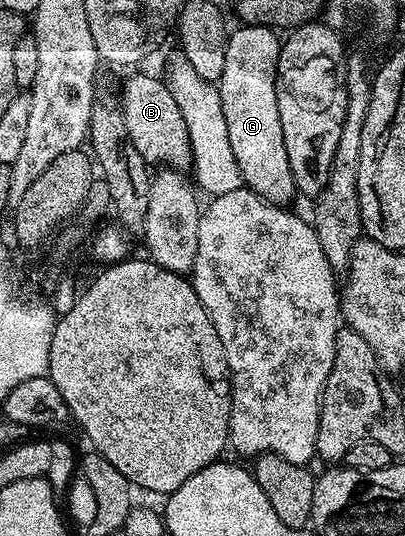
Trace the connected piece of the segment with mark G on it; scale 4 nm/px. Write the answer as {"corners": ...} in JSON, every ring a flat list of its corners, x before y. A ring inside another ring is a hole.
{"corners":[[246,24,236,25,236,30,232,29,227,35,227,47,225,48,225,68,221,68,221,76,217,83,221,98,221,109,225,114,225,123,228,129,229,145,233,148,240,174,243,177,243,186,251,190,257,196,261,196,267,202,272,202,275,206,286,207,287,201,291,197,296,197,295,181,293,180,293,168,289,168,289,156,285,152,285,136,281,136,281,116,277,112,277,60,279,59,279,47,281,38,272,27,269,26,249,26]]}

